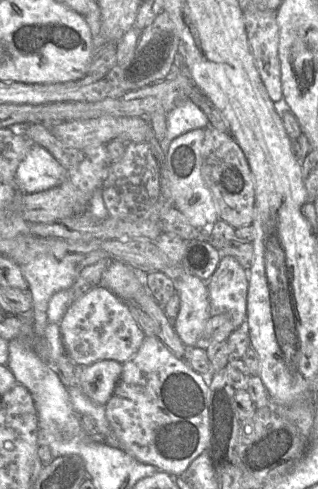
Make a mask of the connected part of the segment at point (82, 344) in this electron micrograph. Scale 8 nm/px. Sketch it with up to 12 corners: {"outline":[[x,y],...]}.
{"outline":[[104,286],[59,321],[77,366],[124,363],[145,333]]}

